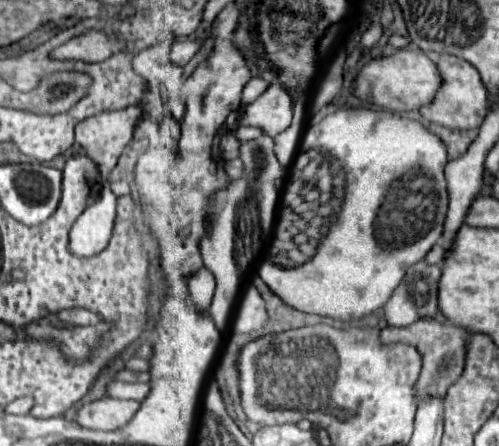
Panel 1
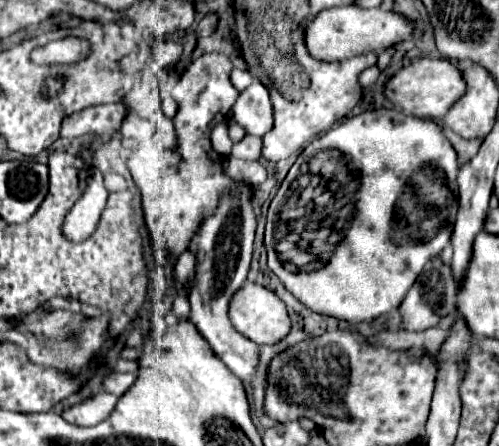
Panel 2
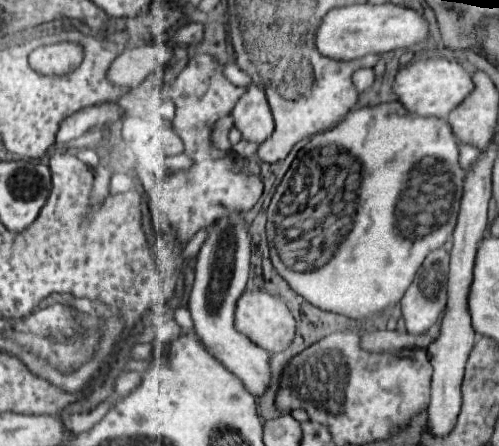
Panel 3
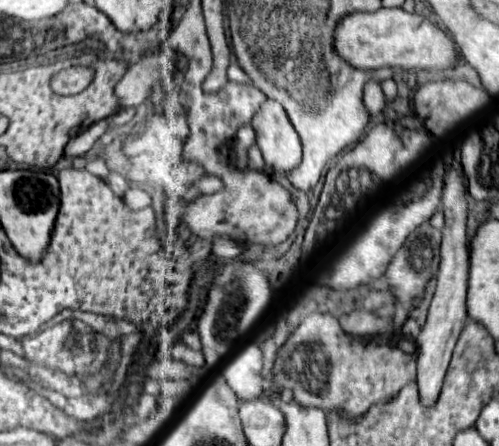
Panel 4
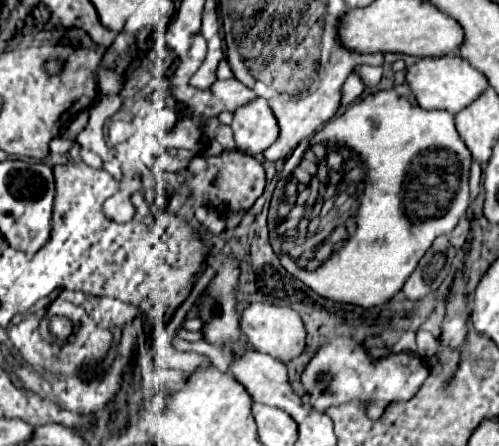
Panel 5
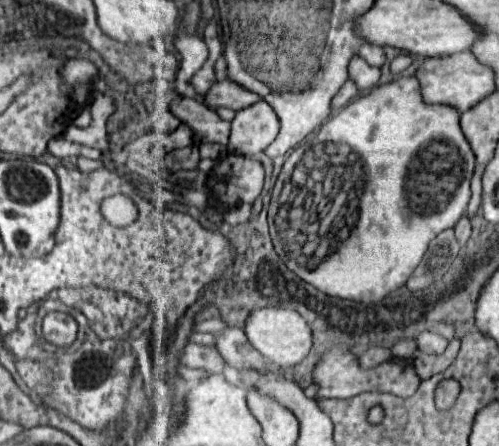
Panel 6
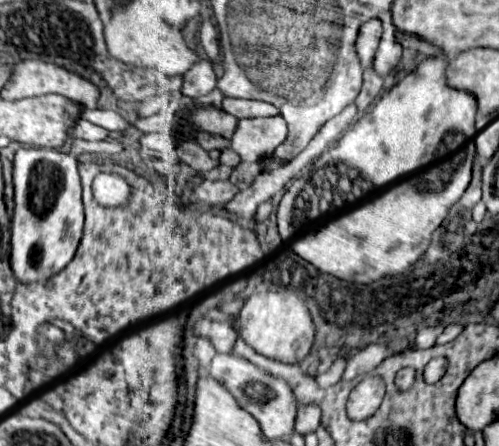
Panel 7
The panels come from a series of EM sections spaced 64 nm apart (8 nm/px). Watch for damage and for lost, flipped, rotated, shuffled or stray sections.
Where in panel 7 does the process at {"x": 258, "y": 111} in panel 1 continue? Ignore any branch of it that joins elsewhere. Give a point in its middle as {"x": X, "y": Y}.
{"x": 258, "y": 136}

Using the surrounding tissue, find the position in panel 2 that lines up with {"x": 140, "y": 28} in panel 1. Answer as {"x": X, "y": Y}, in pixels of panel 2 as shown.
{"x": 132, "y": 25}

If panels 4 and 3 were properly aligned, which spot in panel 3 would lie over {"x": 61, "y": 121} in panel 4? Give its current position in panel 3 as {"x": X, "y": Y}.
{"x": 49, "y": 108}

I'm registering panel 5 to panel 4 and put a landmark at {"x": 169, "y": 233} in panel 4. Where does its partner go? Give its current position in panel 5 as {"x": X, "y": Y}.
{"x": 158, "y": 220}

